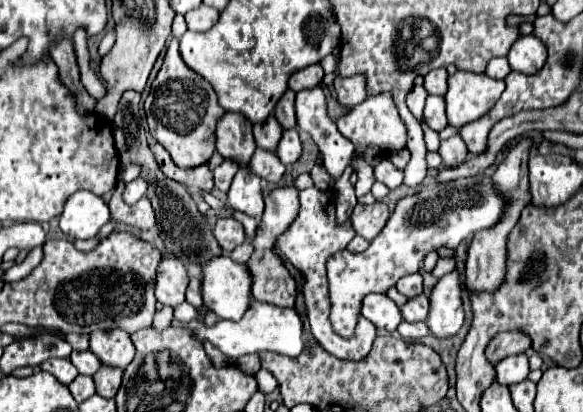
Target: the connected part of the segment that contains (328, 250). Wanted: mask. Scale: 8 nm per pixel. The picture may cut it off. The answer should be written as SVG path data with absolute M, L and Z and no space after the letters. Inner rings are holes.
M306 188L300 192L300 212L298 218L292 222L292 226L276 238L276 250L280 256L284 256L294 268L306 274L306 286L304 286L304 298L306 298L306 308L308 308L308 322L312 328L312 334L316 340L322 344L322 348L330 354L334 354L340 360L364 360L372 348L372 342L376 338L376 328L370 324L366 318L360 316L356 334L350 340L338 338L334 334L330 320L328 320L328 310L330 310L330 300L328 300L328 284L326 284L326 260L334 256L336 252L344 250L346 244L354 238L354 230L350 222L344 226L336 224L336 210L334 210L334 194L332 192L320 192L318 188Z

